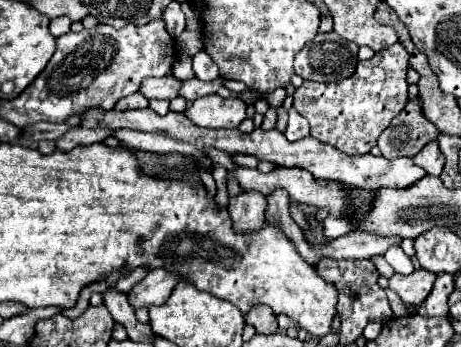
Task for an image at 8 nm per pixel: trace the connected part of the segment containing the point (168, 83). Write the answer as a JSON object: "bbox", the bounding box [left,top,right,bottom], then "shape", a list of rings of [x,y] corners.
{"bbox":[139,75,181,99],"shape":[[[165,75],[159,79],[145,79],[143,87],[139,89],[147,99],[175,99],[181,89],[181,81],[173,75]]]}

